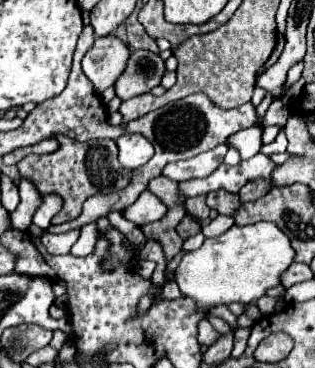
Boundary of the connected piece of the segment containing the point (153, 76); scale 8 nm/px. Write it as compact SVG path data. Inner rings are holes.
M137 49L129 55L125 71L115 81L115 93L123 101L149 93L153 87L161 83L163 75L165 75L163 59L153 51Z

